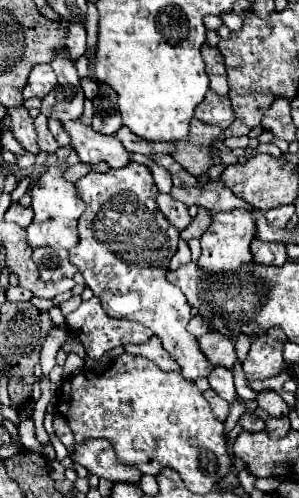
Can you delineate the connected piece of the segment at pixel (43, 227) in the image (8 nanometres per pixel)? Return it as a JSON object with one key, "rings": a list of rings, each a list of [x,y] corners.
{"rings":[[[58,159],[54,165],[50,165],[44,175],[34,183],[30,189],[32,197],[32,209],[34,209],[34,221],[26,229],[28,231],[28,243],[36,247],[52,247],[52,249],[72,249],[78,245],[78,219],[84,213],[84,201],[80,199],[74,183],[64,179],[64,171],[68,169],[66,159]]]}

